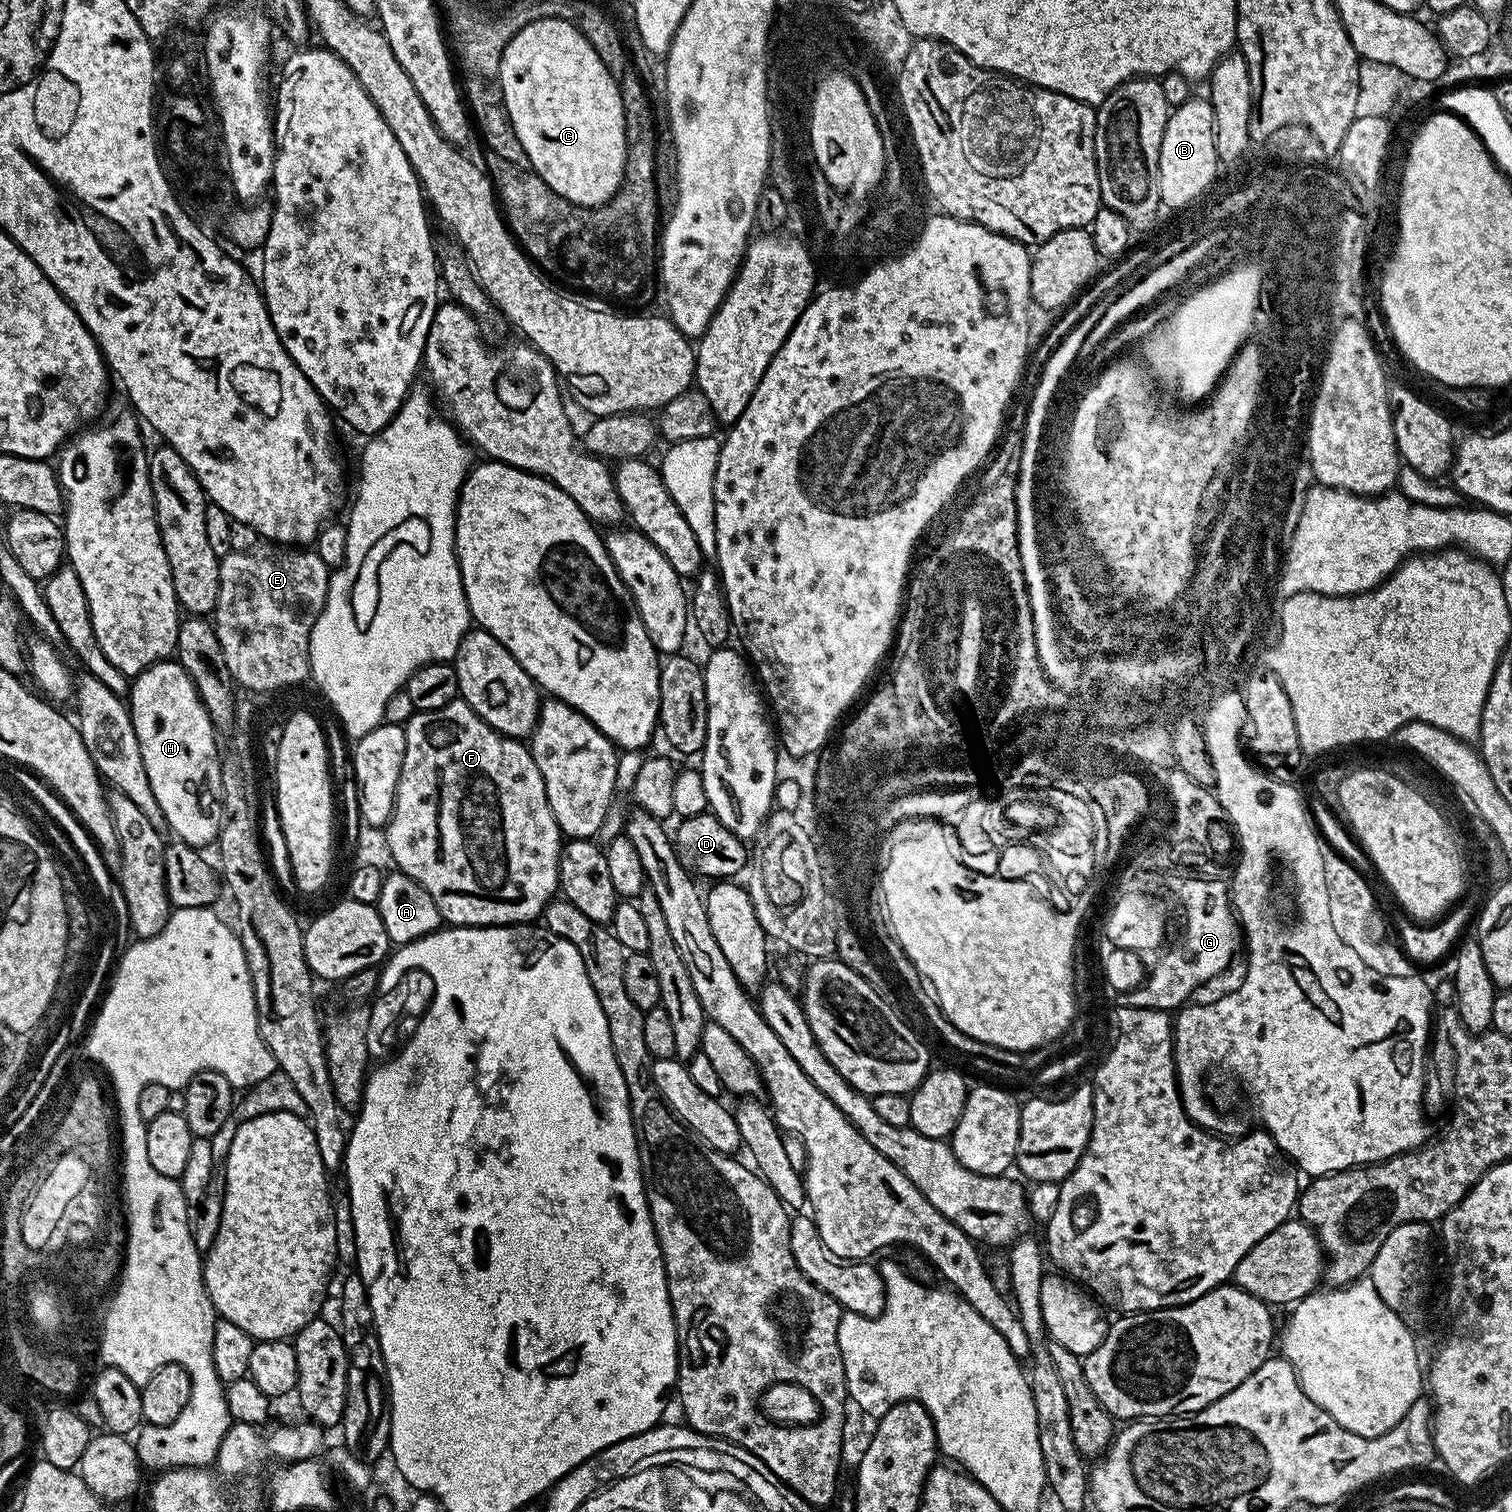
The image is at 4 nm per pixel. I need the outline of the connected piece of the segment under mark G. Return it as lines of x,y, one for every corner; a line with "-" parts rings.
1183,908
1184,919
1186,919
1186,930
1184,938
1178,946
1172,947
1166,951
1156,962
1151,966
1143,984
1135,990
1131,990
1125,995
1124,1002
1127,1007
1131,1008
1148,1008
1158,1009
1160,1011
1175,1011
1183,1007
1192,997
1194,990
1206,982
1214,980
1215,991
1221,995
1228,995
1241,985
1244,981
1244,976
1247,972
1247,967
1240,964
1234,966
1230,972
1222,973
1230,964
1234,952
1242,946
1242,930
1239,926
1239,921
1235,918
1233,908

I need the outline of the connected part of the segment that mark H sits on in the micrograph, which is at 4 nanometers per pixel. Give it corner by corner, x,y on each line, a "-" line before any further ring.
175,659
160,660
130,684
130,711
141,747
142,763
171,835
190,847
204,850
220,835
223,825
222,752
216,749
218,732
206,706
186,672

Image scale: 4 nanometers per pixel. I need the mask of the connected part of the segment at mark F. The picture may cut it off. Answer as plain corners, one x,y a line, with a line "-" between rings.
459,698
451,700
449,704
438,710
415,712
403,727
406,738
405,760
402,762
402,770
398,775
392,816
386,825
388,840
386,852
387,855
392,855
392,860
396,863
393,865
410,878
414,878
414,882
418,882
418,886
422,886
422,890
426,890
426,894
434,898
434,906
438,906
441,921
445,925
458,928
490,928
535,921
557,895
560,887
558,866
560,865
562,833
550,810
544,779
534,762
531,747
519,739
501,736
500,733
495,732
482,717
474,714
469,704

